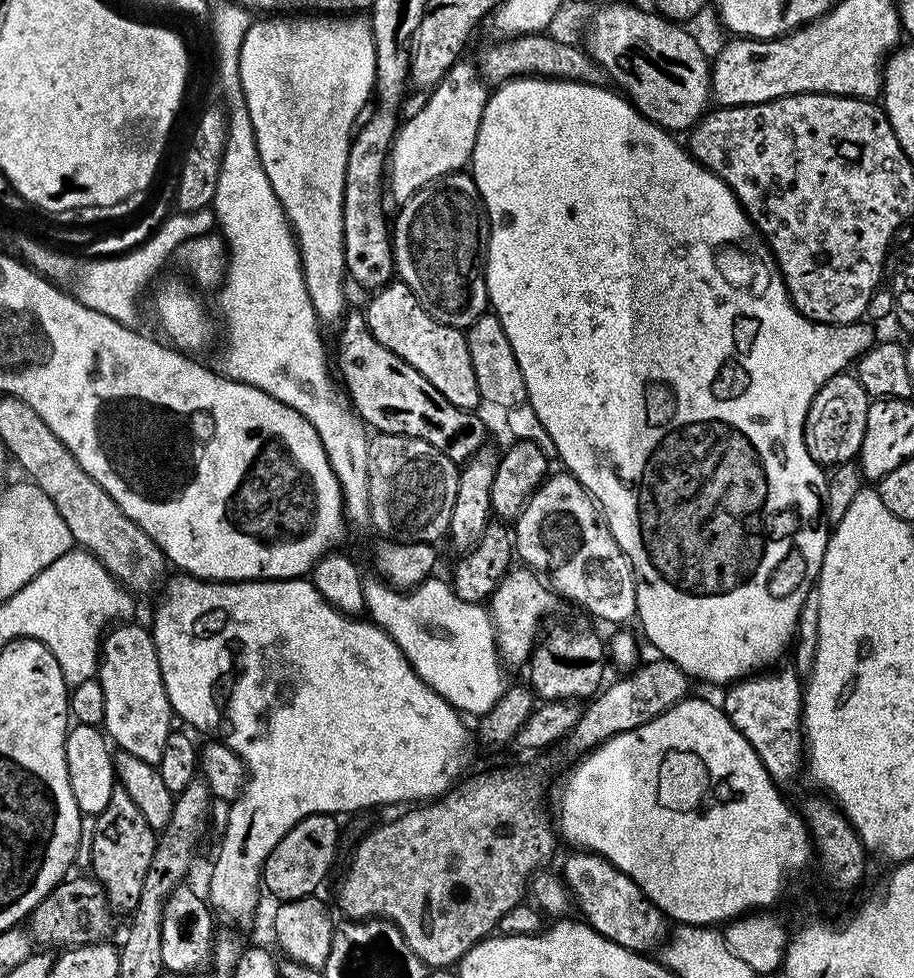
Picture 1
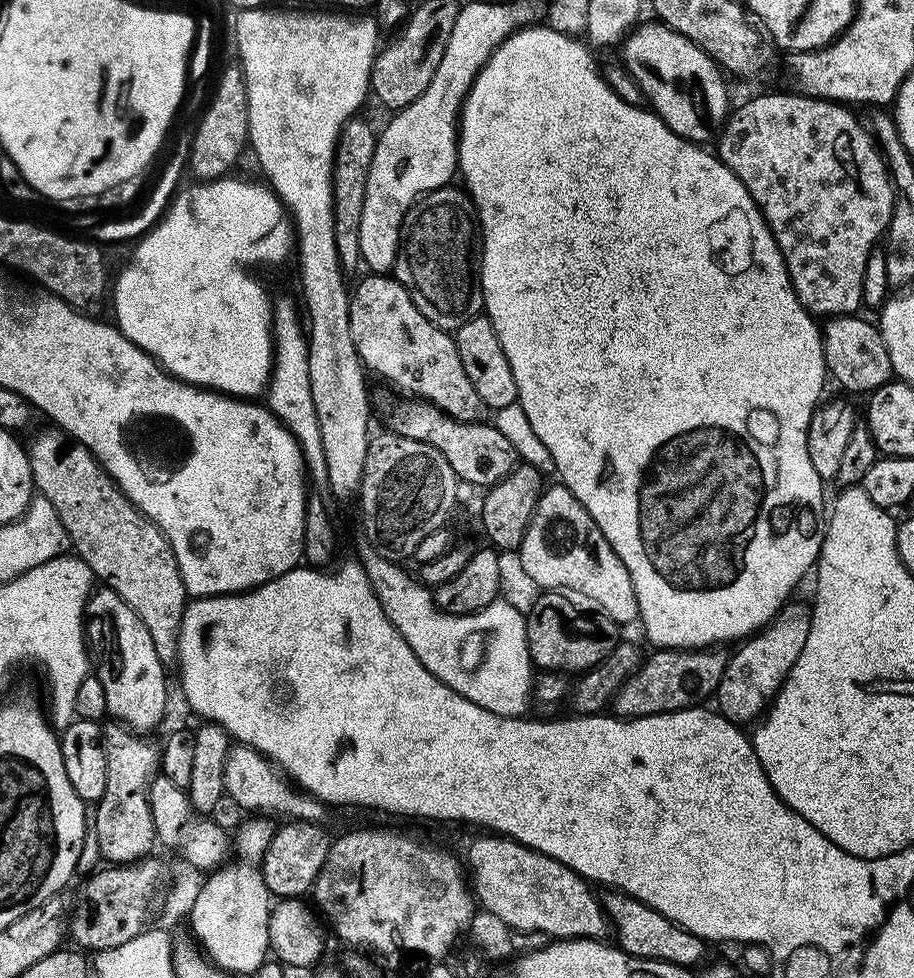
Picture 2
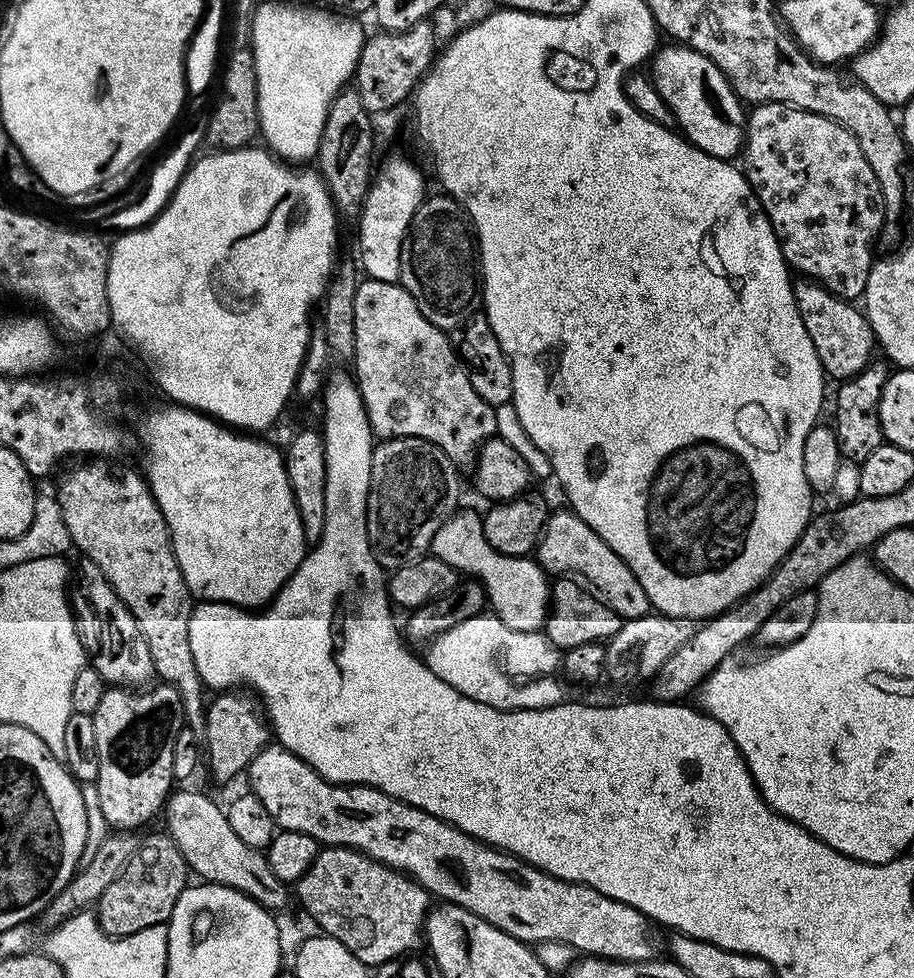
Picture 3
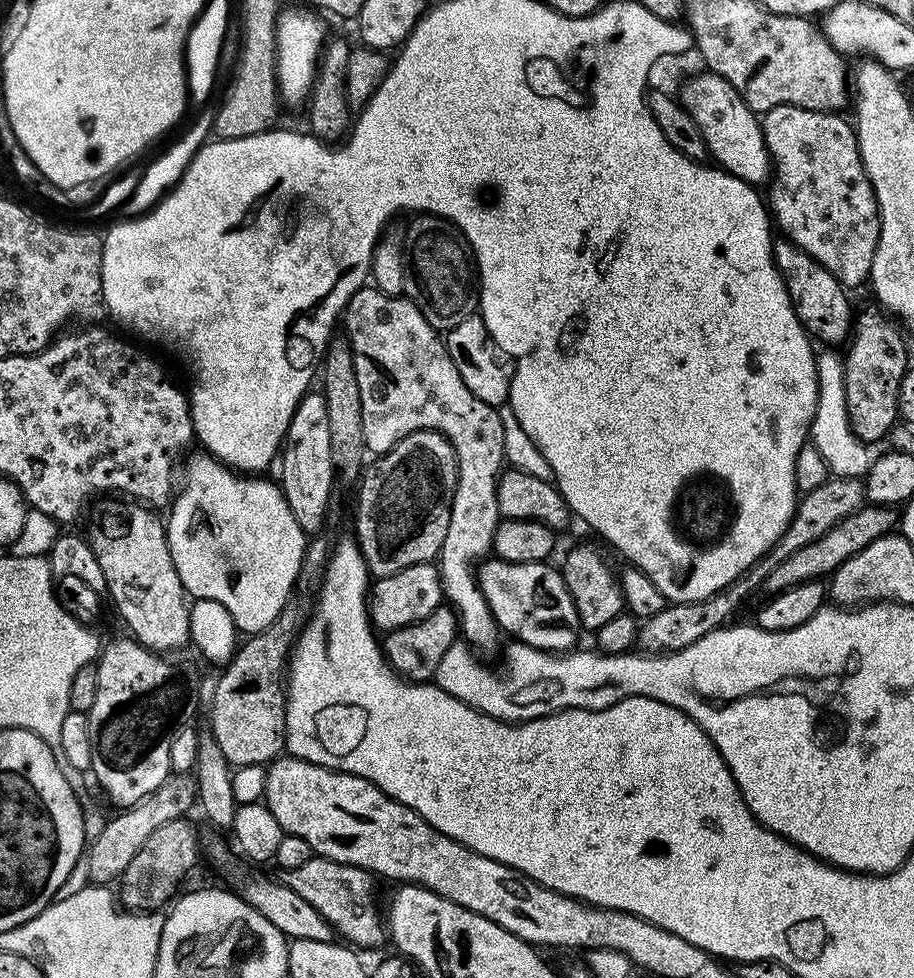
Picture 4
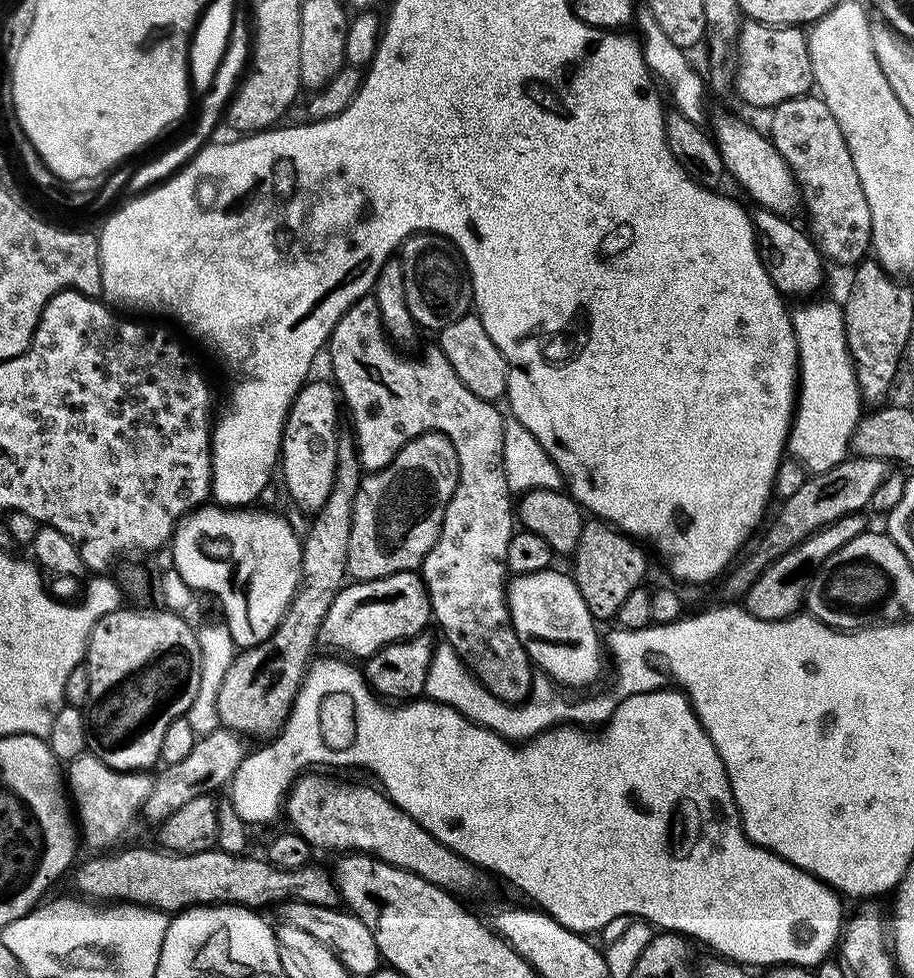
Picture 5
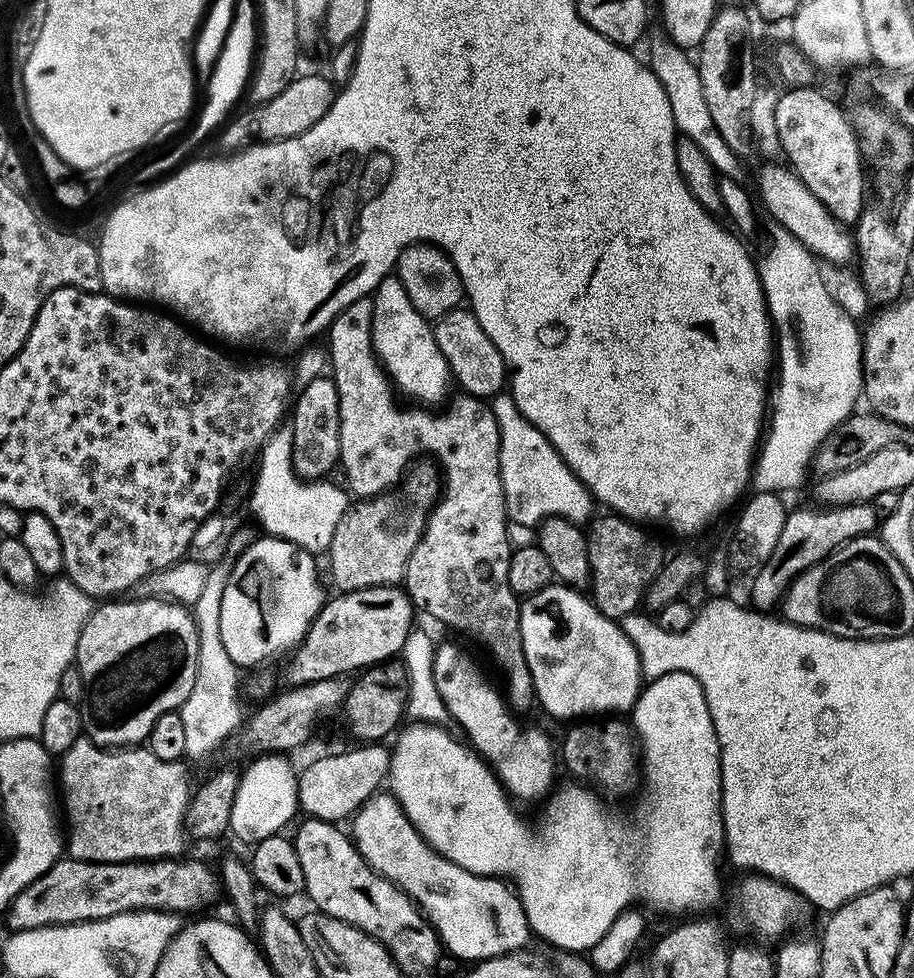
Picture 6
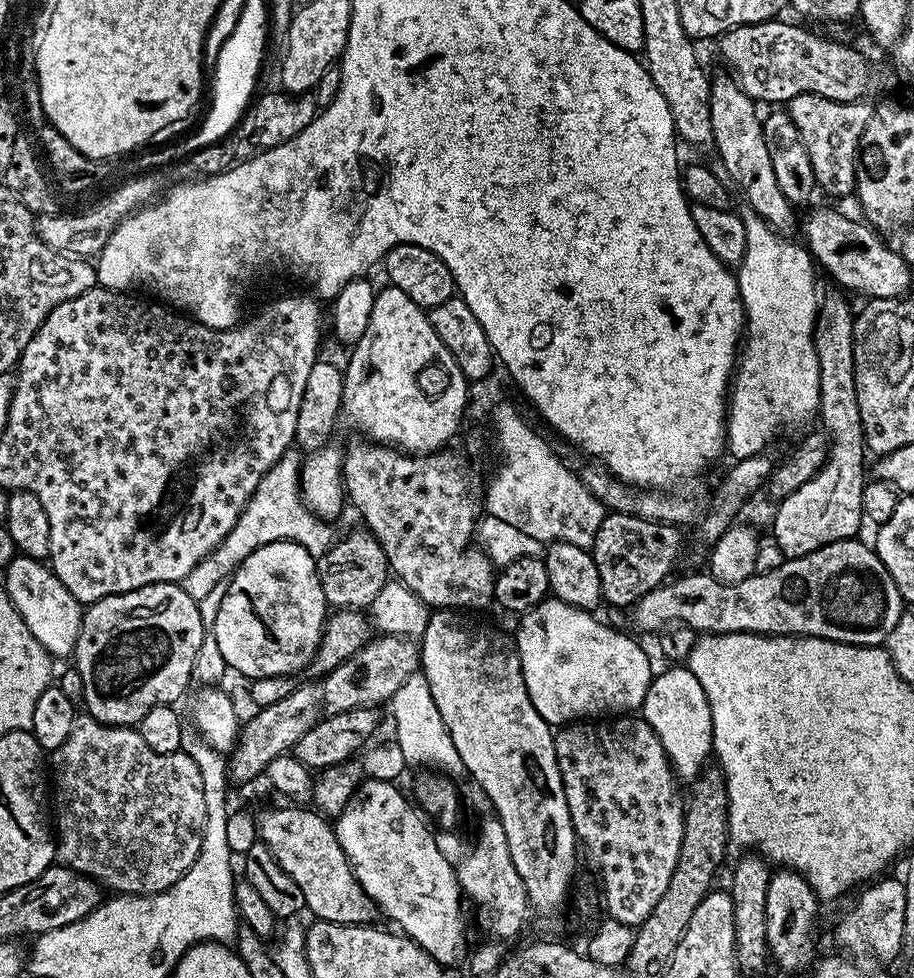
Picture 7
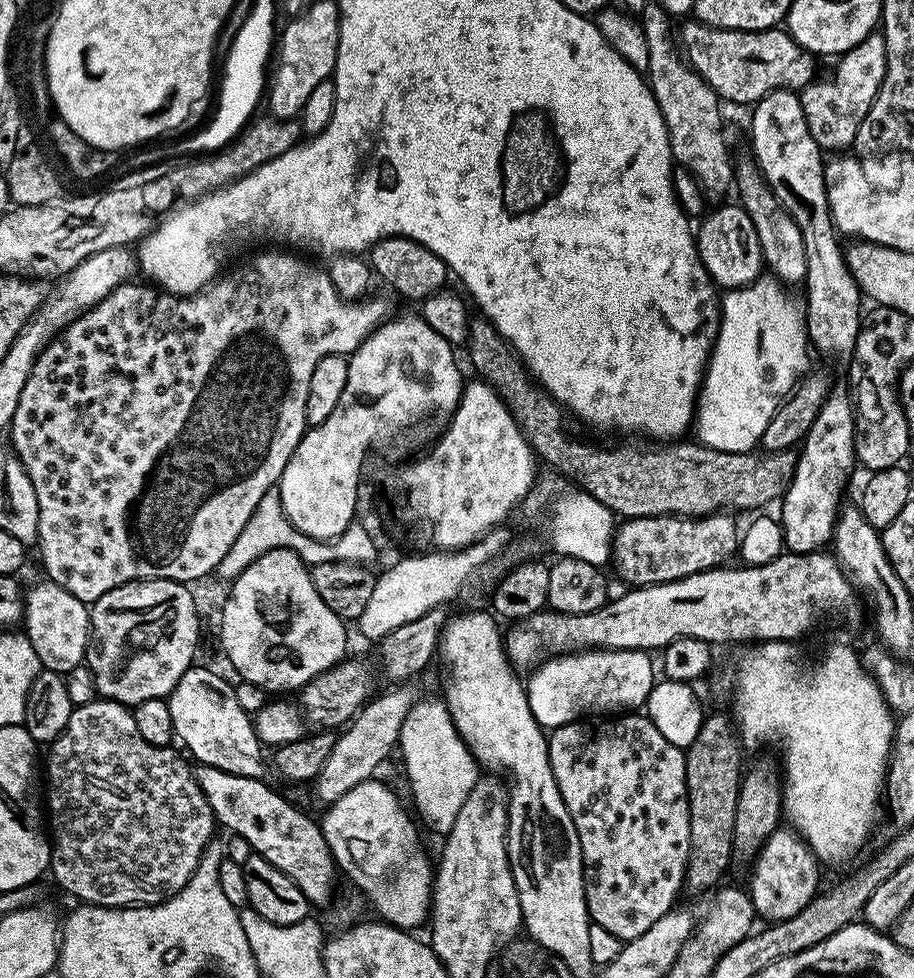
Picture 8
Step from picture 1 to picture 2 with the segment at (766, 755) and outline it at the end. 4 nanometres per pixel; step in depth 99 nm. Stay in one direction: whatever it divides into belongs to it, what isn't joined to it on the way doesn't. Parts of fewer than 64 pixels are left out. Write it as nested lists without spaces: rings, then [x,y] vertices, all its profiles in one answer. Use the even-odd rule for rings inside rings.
[[[789,602],[776,613],[776,617],[769,624],[747,637],[737,647],[741,648],[729,655],[722,682],[718,682],[714,704],[717,704],[715,707],[720,715],[737,726],[745,726],[744,724],[748,723],[751,725],[759,721],[776,699],[776,694],[790,674],[794,662],[798,662],[798,654],[802,654],[803,648],[806,647],[806,638],[810,638],[811,625],[811,607],[807,603],[804,605]]]

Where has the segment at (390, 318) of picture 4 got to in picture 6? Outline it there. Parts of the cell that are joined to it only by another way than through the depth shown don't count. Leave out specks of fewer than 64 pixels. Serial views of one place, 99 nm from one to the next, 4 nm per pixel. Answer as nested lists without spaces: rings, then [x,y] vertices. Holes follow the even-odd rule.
[[[365,298],[346,306],[342,314],[332,321],[326,333],[326,351],[330,361],[330,379],[338,390],[338,414],[340,415],[340,463],[348,475],[346,488],[353,497],[381,496],[396,487],[404,479],[405,472],[423,452],[429,452],[442,469],[442,491],[424,527],[414,554],[406,566],[402,587],[417,609],[433,616],[440,624],[477,640],[492,655],[494,663],[504,675],[506,703],[513,713],[521,714],[534,704],[532,675],[526,662],[520,633],[521,601],[508,586],[508,559],[513,549],[508,548],[508,511],[504,509],[504,491],[498,454],[500,435],[498,422],[491,407],[481,397],[456,394],[443,410],[425,410],[420,406],[408,406],[403,412],[392,397],[393,385],[388,374],[376,358],[372,348],[372,301]]]

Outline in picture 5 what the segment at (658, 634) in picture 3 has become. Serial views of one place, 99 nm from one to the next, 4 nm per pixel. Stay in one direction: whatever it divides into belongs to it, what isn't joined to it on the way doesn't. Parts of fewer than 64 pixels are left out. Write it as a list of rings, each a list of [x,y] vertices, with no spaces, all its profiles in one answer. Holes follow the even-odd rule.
[[[861,456],[845,458],[838,466],[809,475],[804,485],[799,487],[794,494],[782,500],[780,513],[773,518],[772,525],[770,525],[770,520],[767,527],[763,529],[764,537],[762,537],[762,532],[759,539],[755,541],[756,549],[744,561],[741,559],[723,577],[724,596],[728,599],[725,601],[739,601],[775,560],[782,558],[782,554],[794,550],[794,546],[798,546],[818,530],[838,522],[838,518],[863,513],[871,505],[874,490],[878,490],[878,486],[882,486],[882,482],[888,475],[890,475],[889,461],[878,458],[862,458]]]

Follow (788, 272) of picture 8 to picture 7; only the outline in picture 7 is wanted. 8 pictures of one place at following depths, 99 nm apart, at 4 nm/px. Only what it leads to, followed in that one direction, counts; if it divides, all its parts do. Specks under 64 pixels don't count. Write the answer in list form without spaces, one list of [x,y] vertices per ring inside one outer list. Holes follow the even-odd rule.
[[[713,75],[710,80],[710,126],[712,127],[711,147],[729,170],[732,183],[744,195],[743,203],[753,208],[775,232],[792,234],[797,231],[797,209],[782,194],[778,178],[774,178],[774,165],[770,162],[770,150],[766,150],[764,121],[761,113],[756,113],[757,101],[750,99],[740,89],[739,83],[731,75]]]

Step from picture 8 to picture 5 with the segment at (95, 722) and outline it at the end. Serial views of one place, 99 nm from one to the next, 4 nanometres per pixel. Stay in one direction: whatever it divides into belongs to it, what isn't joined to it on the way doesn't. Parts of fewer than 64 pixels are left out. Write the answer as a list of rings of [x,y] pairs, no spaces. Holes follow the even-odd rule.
[[[85,754],[67,761],[66,764],[66,788],[70,793],[71,803],[74,805],[74,816],[78,821],[78,832],[92,850],[112,850],[121,843],[120,839],[127,834],[135,822],[136,816],[141,815],[146,798],[152,789],[153,777],[144,772],[119,772],[106,762],[102,762],[97,756]]]

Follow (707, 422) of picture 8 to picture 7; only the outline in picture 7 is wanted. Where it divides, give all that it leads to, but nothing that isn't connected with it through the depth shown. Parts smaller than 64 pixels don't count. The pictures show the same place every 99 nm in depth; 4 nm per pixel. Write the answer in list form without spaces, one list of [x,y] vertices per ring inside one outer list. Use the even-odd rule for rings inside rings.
[[[741,207],[738,214],[742,218],[742,226],[746,226],[746,250],[736,276],[736,287],[740,290],[740,302],[744,306],[746,339],[730,380],[730,399],[726,404],[726,448],[729,453],[733,452],[736,460],[745,460],[761,455],[767,449],[764,447],[779,434],[780,428],[787,424],[804,424],[819,413],[820,370],[815,338],[818,295],[817,269],[807,247],[775,232],[753,208]]]

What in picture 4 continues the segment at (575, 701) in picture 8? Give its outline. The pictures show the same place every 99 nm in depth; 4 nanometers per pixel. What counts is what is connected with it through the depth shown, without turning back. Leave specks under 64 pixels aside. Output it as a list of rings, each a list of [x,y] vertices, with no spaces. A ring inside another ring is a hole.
[[[488,558],[479,565],[478,579],[480,589],[494,614],[497,624],[505,633],[512,635],[513,641],[529,644],[543,652],[555,652],[563,654],[575,649],[576,635],[582,632],[582,625],[574,602],[570,598],[570,590],[566,590],[566,582],[559,571],[551,568],[551,563],[541,562],[538,564],[511,564],[505,560]]]

